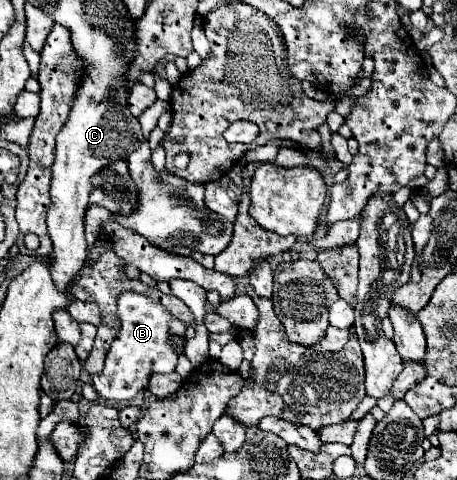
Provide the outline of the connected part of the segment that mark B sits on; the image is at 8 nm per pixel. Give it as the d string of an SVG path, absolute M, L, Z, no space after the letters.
M126 292L118 298L118 310L122 318L120 334L110 346L102 376L92 378L92 384L100 398L112 402L134 398L138 390L146 388L150 372L174 372L178 360L172 346L168 346L166 342L168 320L172 320L172 314L168 310L162 310L160 302L136 292Z

